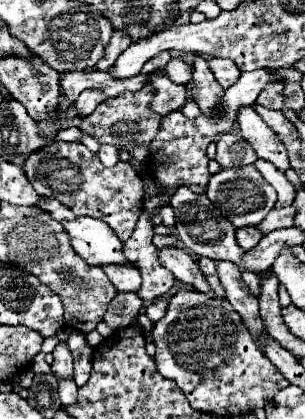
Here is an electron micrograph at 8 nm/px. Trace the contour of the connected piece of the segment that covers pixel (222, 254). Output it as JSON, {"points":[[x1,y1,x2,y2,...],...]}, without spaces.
{"points":[[180,187,172,195,170,205,172,205,174,215,176,215,176,233,178,233,180,243,184,245,184,249,188,249,190,253,202,255,202,257,210,257,214,261,234,261,236,265,240,265,242,279,248,285,250,293,254,297,260,297,260,279,258,279,258,275,256,273,248,273,242,267,240,257,242,257,244,251,236,243,236,237,234,237,236,229,234,229,234,225,226,217,220,217,220,213,212,211,212,203,208,201,206,193,194,193,188,187]]}

